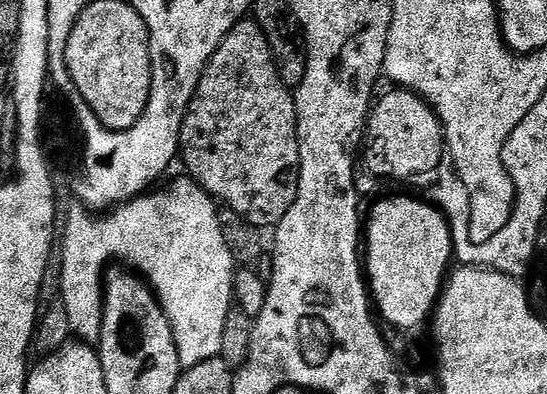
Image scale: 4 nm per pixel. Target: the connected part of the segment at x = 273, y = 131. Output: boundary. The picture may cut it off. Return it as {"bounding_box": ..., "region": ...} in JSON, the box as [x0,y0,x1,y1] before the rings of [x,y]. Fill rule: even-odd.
{"bounding_box":[180,17,301,227],"region":[[[245,17],[239,20],[235,27],[227,33],[221,45],[215,51],[215,55],[210,59],[202,73],[202,79],[195,90],[195,95],[191,99],[190,107],[187,109],[186,117],[183,119],[180,159],[190,166],[189,174],[194,182],[199,183],[215,200],[227,203],[234,215],[238,217],[252,217],[252,223],[258,227],[273,227],[280,222],[292,209],[293,202],[297,199],[298,182],[301,177],[301,141],[298,137],[298,105],[291,88],[286,86],[282,80],[282,75],[278,72],[278,64],[272,46],[272,40],[266,34],[262,24],[253,18]]]}

